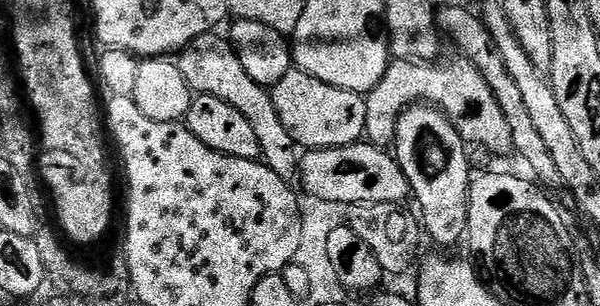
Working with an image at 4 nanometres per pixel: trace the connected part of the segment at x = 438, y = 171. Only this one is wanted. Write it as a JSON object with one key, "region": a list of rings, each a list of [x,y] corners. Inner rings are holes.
{"region":[[[417,103],[414,105],[408,106],[407,109],[404,110],[403,113],[400,114],[400,118],[398,119],[398,127],[396,128],[396,139],[394,142],[394,156],[396,162],[400,164],[402,167],[402,175],[406,175],[406,179],[408,180],[408,187],[411,193],[411,196],[416,197],[416,205],[415,208],[418,210],[419,220],[422,222],[423,232],[426,234],[427,240],[428,237],[433,241],[436,245],[441,245],[441,250],[448,251],[451,245],[456,245],[465,240],[467,231],[468,231],[468,192],[470,191],[470,187],[472,186],[472,182],[474,180],[474,172],[472,173],[472,165],[468,162],[468,153],[466,150],[466,143],[461,139],[458,135],[458,131],[448,122],[447,117],[444,116],[443,113],[440,112],[439,109],[427,104],[427,103]]]}

